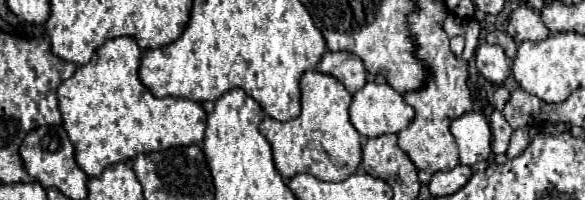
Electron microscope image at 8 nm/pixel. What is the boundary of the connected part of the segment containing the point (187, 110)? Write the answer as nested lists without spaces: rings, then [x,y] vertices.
[[[132,36],[112,38],[58,88],[58,106],[64,128],[76,148],[76,162],[92,178],[100,176],[102,168],[126,162],[142,152],[202,144],[206,128],[204,108],[188,98],[156,98],[140,82],[138,66],[140,48],[136,40]]]

